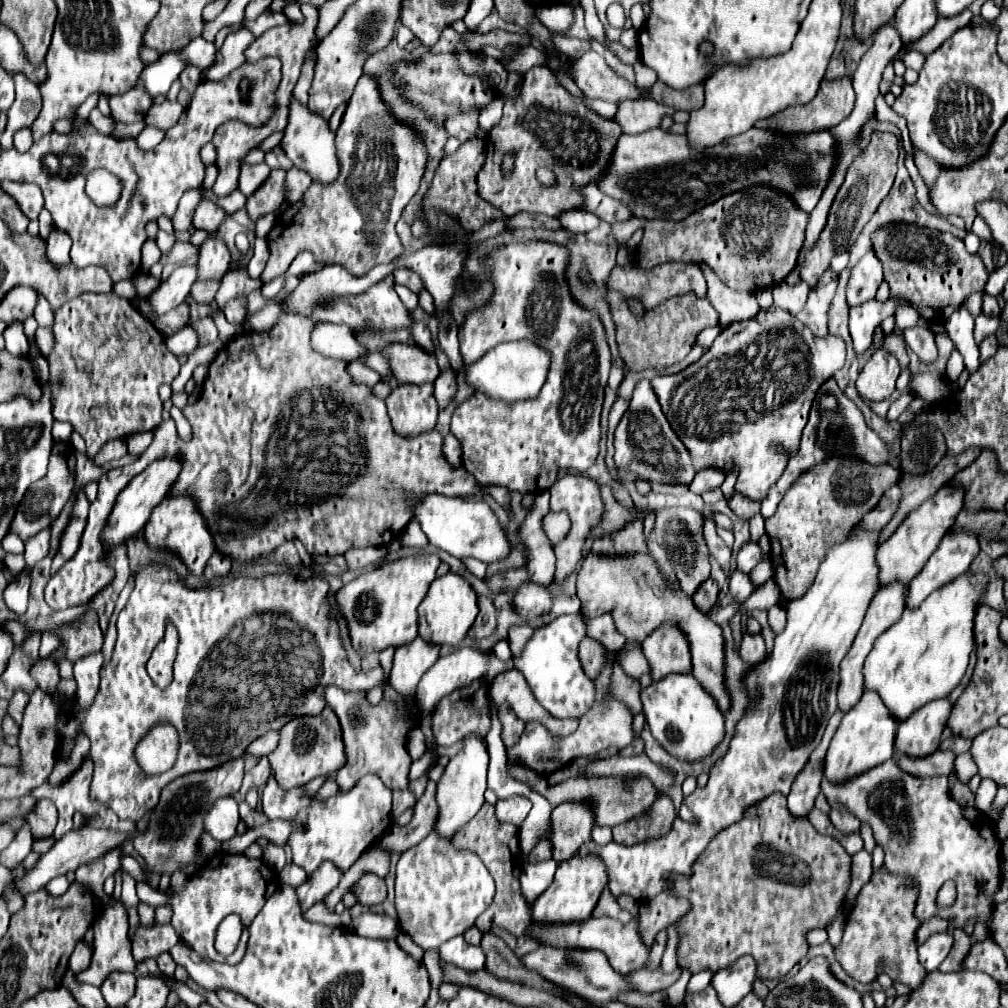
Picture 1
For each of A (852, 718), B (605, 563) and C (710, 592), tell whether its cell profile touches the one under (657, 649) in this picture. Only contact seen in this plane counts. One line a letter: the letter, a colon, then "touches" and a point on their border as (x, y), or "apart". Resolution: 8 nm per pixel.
A: apart
B: touches (685, 638)
C: apart

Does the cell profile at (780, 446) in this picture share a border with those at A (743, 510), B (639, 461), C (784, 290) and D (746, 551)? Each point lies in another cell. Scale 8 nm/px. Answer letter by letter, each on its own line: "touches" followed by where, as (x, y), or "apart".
A: touches (747, 497)
B: touches (671, 425)
C: touches (785, 310)
D: apart

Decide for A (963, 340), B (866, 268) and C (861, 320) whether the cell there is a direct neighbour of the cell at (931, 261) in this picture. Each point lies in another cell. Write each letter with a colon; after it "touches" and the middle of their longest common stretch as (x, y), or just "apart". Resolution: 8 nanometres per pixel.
A: touches (952, 313)
B: touches (880, 261)
C: touches (899, 298)

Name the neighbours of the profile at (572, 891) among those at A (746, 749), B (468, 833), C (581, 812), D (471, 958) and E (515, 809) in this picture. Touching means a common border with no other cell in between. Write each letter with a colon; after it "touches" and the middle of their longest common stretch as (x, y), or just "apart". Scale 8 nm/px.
A: touches (601, 860)
B: touches (529, 913)
C: touches (567, 859)
D: apart
E: apart

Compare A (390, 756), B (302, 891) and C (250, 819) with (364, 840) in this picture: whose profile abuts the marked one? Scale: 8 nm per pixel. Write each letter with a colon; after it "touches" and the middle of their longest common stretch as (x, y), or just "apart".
A: touches (365, 775)
B: touches (329, 862)
C: touches (266, 815)

